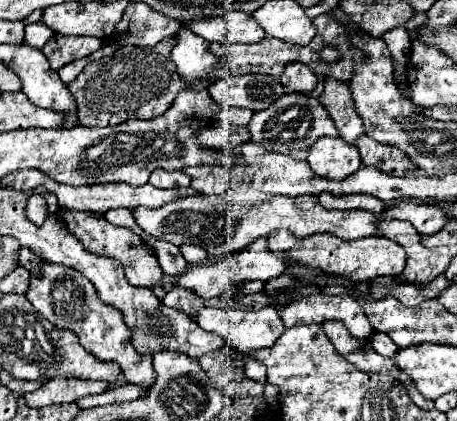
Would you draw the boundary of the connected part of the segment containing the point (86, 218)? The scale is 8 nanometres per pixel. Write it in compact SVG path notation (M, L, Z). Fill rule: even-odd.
M61 208L59 212L63 214L63 220L65 220L67 228L85 244L85 248L89 252L121 260L121 264L125 268L127 282L131 286L145 286L145 288L149 288L149 286L163 286L163 270L161 270L159 262L157 262L157 256L143 248L143 242L135 236L135 232L129 232L129 228L113 226L103 216L97 216L97 214L73 212L69 208Z

